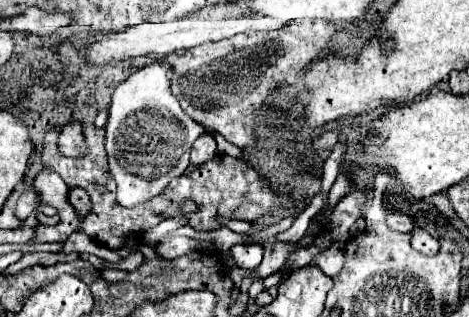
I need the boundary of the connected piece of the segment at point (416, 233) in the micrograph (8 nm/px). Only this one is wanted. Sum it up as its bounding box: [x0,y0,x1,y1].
[411,225,439,255]

